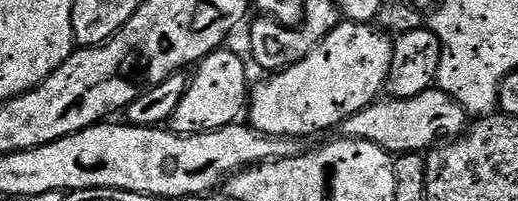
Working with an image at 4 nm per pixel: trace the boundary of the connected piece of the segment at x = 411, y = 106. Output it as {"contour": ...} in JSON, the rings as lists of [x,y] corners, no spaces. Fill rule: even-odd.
{"contour":[[[438,88],[426,90],[412,98],[388,97],[387,102],[383,101],[376,100],[361,112],[346,118],[341,127],[342,137],[377,144],[388,154],[398,156],[430,151],[450,142],[452,138],[458,138],[469,125],[469,117],[461,104]]]}

